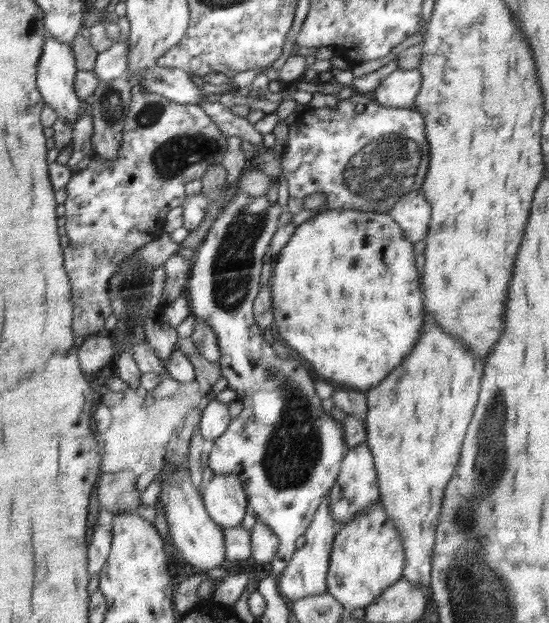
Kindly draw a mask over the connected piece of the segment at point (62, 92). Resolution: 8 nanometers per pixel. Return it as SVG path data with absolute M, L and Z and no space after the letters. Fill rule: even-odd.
M47 34L40 56L39 88L43 100L54 108L57 117L76 123L81 100L74 91L77 72L72 46Z

